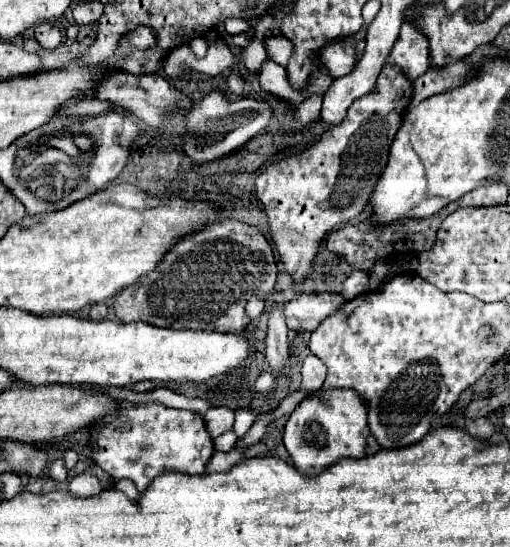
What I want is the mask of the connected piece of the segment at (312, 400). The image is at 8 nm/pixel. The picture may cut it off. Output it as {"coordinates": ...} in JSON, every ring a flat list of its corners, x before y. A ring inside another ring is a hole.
{"coordinates":[[319,390,305,398,289,416,283,428,283,444,293,460,293,466,303,476,321,474,335,460,363,458,369,426,367,408,353,390]]}

